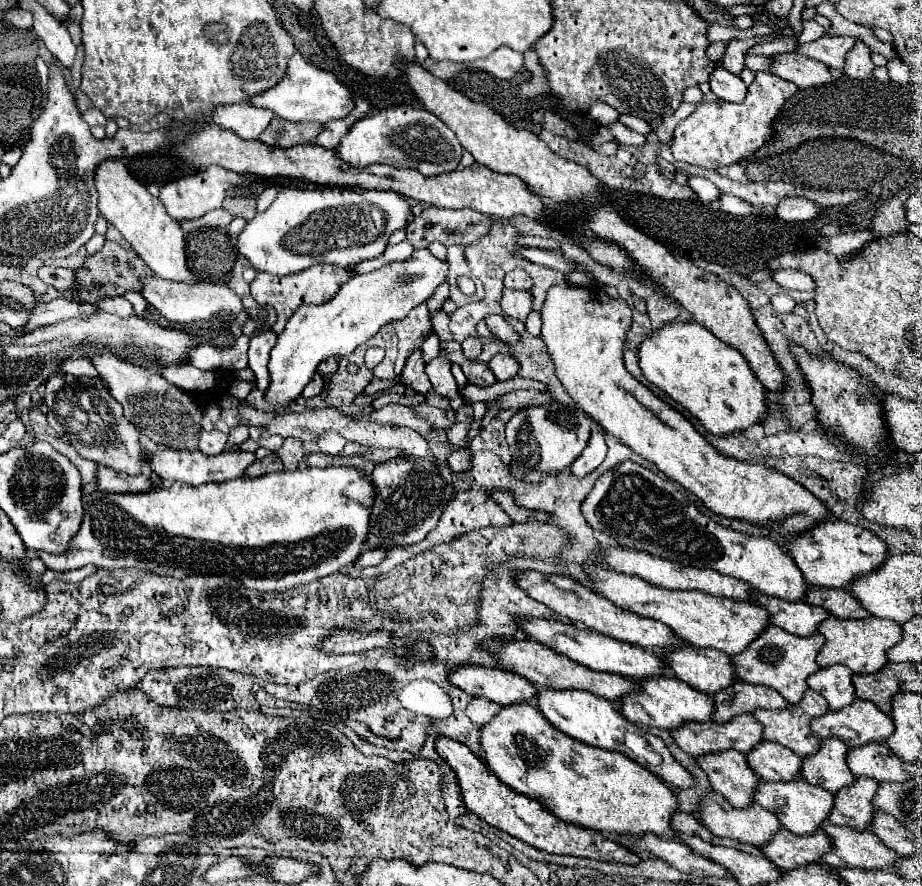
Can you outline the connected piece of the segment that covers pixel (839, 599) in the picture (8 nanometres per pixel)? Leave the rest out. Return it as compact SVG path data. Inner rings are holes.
M809 588L805 602L829 610L837 618L871 618L873 614L861 606L861 602L849 590Z

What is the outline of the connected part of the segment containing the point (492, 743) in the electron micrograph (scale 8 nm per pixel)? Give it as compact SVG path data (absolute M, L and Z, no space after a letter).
M531 702L503 706L503 710L481 728L481 748L487 768L503 784L507 784L517 794L537 800L553 816L567 824L607 834L655 834L661 838L679 840L679 832L671 828L671 816L679 812L677 794L667 784L663 784L655 774L641 768L641 764L635 764L635 760L627 758L625 754L607 752L603 748L591 748L589 744L573 740L571 736L563 736L563 732L555 730L555 726L545 720L545 716Z

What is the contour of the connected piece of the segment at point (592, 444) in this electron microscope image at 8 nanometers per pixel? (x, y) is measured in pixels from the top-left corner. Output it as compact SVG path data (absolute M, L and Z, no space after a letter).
M593 432L587 448L583 450L583 454L571 464L571 474L575 478L589 476L605 460L605 454L607 454L607 444L603 440L603 434Z

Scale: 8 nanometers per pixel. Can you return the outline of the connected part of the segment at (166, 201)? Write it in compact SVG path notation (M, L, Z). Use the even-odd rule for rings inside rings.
M209 166L197 174L191 174L191 176L183 176L179 180L173 180L169 184L165 184L161 188L161 194L159 194L159 200L161 204L165 206L167 214L171 218L175 218L177 222L183 222L183 220L197 220L201 214L207 214L211 210L217 210L223 202L223 198L227 196L227 188L231 186L245 186L249 182L255 182L259 180L259 176L247 176L247 174L235 174L235 172L227 172L219 166Z

